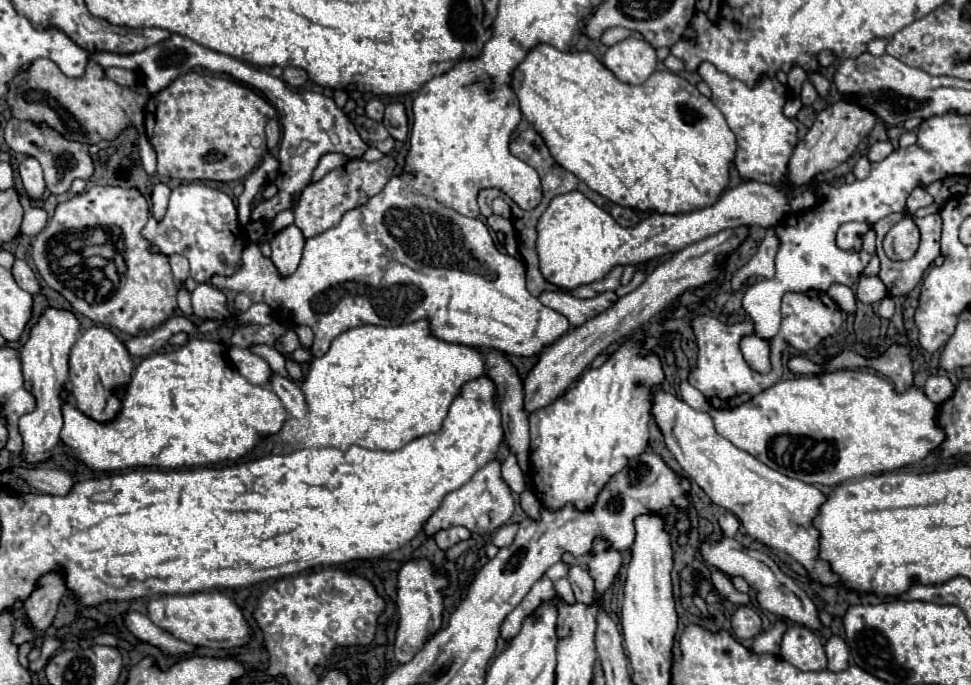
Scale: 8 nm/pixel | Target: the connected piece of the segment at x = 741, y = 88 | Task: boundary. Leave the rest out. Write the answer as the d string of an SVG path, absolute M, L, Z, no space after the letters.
M708 62L698 68L698 74L710 86L712 102L720 108L728 126L736 134L738 150L736 150L734 164L738 172L758 182L778 184L780 180L784 180L786 170L788 170L788 160L794 152L794 146L798 144L794 122L782 114L782 106L788 96L786 86L782 86L776 78L772 80L764 78L762 82L756 84L756 88L748 88L740 80L734 80L726 76L724 72L718 72Z

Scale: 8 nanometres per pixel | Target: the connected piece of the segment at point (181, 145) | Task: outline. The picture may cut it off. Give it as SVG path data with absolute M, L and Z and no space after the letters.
M188 72L184 76L178 76L158 94L152 94L144 114L146 114L144 130L158 156L158 174L188 182L194 180L232 182L248 176L256 168L256 164L264 158L266 154L264 126L272 116L276 116L276 110L260 94L256 94L252 88L236 80Z

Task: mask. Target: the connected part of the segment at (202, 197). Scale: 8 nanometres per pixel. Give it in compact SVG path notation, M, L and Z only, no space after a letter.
M186 184L172 190L164 220L156 222L150 218L142 236L154 240L166 256L174 252L184 254L192 266L192 278L196 282L208 282L212 274L230 274L238 268L246 230L236 222L236 206L228 194L202 184Z

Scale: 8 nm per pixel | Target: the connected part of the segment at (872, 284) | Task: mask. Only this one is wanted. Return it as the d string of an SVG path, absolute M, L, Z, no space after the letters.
M862 276L858 280L856 296L864 304L876 304L876 302L880 302L886 296L886 286L882 284L882 280L878 276L870 276L870 278Z

